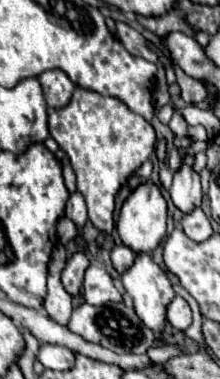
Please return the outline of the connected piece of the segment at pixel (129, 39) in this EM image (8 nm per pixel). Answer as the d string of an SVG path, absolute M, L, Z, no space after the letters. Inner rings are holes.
M116 23L116 29L118 29L118 39L120 39L120 43L126 47L128 53L158 63L158 57L146 47L146 39L144 39L136 29L132 29L132 27L126 25L126 23Z

